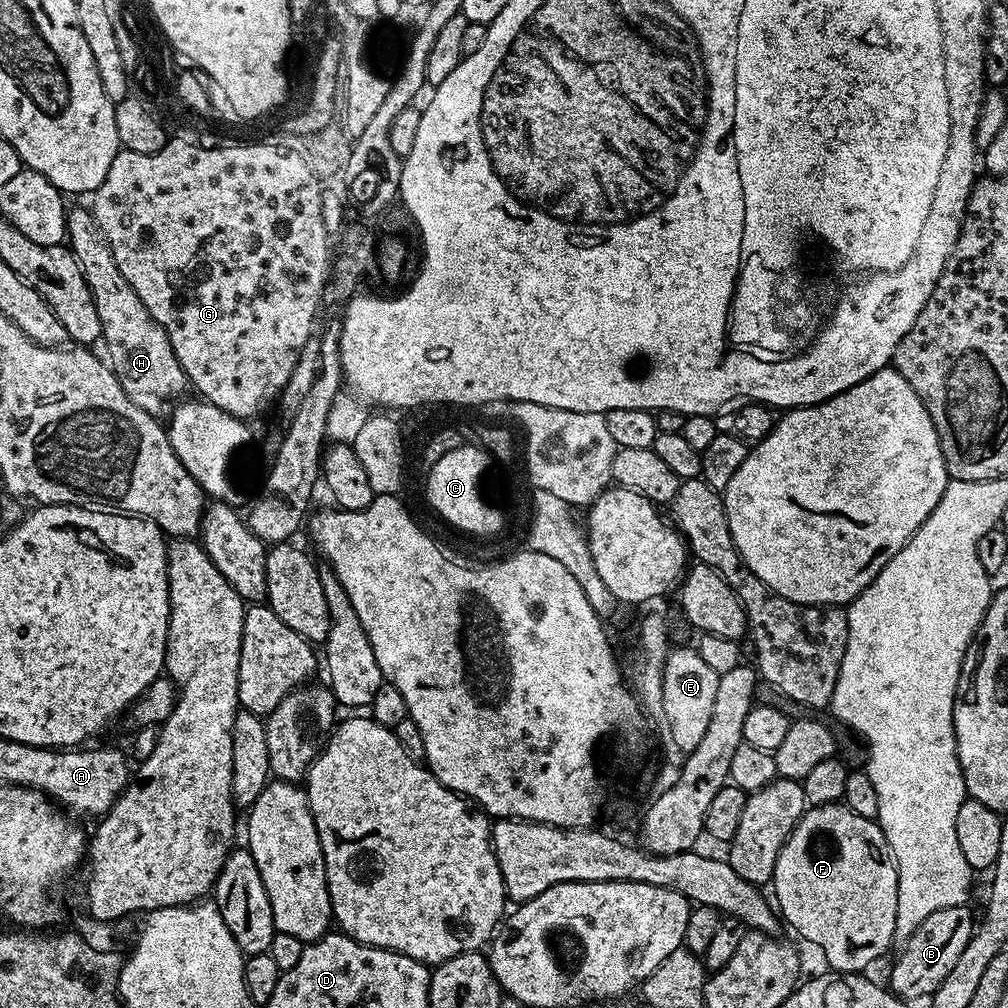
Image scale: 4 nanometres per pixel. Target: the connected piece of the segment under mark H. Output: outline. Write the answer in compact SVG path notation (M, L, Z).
M76 208L67 213L66 240L98 306L98 318L102 322L100 334L103 343L108 343L107 363L122 390L126 390L137 406L153 414L159 413L160 396L180 396L184 388L189 387L188 377L172 349L166 330L152 317L150 310L146 310L142 298L134 294L134 286L122 278L122 270L118 270L118 262L114 262L114 254L105 244L95 215L89 209L87 212L84 208Z

